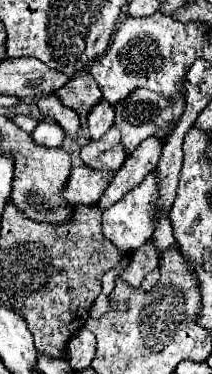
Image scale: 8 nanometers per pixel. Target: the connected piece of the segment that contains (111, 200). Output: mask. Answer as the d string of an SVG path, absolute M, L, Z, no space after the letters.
M147 138L145 142L141 142L141 146L137 146L133 150L133 154L125 160L123 168L117 170L117 174L111 180L109 188L99 198L97 204L101 206L101 210L105 210L111 204L115 204L117 200L121 200L151 170L155 170L157 168L157 162L161 158L161 150L163 150L163 144L161 144L159 138Z

